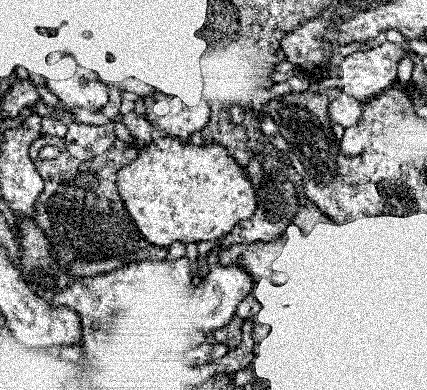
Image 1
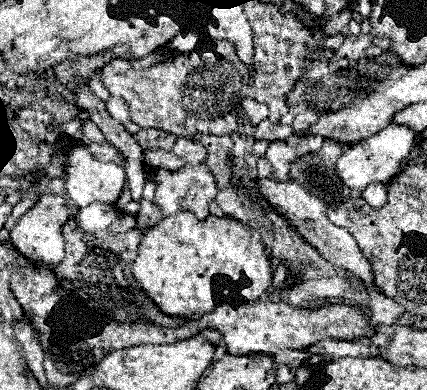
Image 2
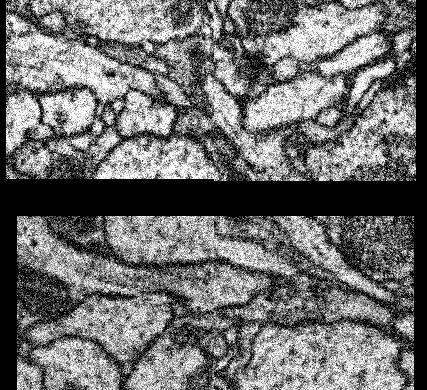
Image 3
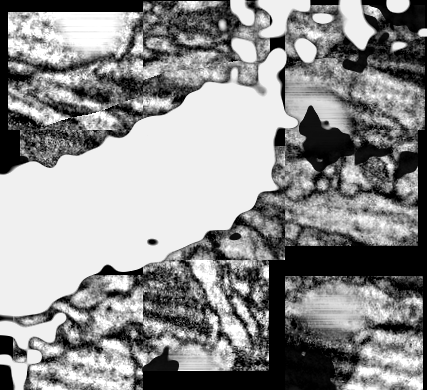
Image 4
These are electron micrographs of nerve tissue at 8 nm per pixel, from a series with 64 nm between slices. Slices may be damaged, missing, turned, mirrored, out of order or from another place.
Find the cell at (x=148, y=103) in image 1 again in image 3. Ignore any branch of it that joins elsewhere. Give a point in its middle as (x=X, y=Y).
(x=142, y=115)

